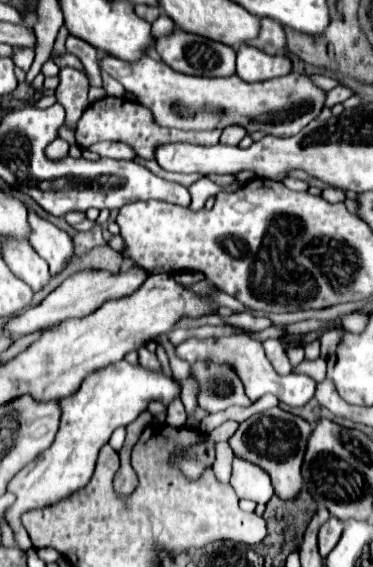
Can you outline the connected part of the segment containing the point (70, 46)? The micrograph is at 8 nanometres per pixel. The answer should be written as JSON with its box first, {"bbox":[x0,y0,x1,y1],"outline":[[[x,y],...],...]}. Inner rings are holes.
{"bbox":[66,38,102,88],"outline":[[[66,38],[66,50],[80,58],[80,62],[86,70],[86,76],[90,80],[90,86],[100,88],[102,76],[100,76],[100,68],[98,68],[98,50],[80,38]]]}

